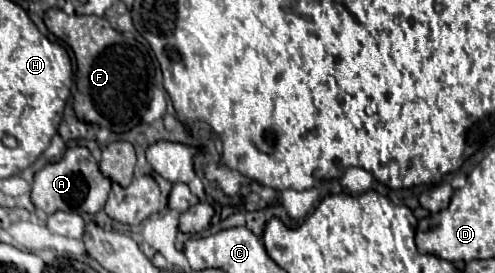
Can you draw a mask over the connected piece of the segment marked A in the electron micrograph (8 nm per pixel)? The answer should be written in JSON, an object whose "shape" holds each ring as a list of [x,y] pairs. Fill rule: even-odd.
{"shape":[[[75,146],[65,152],[59,162],[51,162],[35,174],[33,188],[31,188],[31,202],[37,210],[45,214],[53,214],[57,210],[63,212],[77,212],[77,214],[95,214],[103,208],[111,190],[111,182],[101,176],[95,158],[89,154],[87,148]]]}

